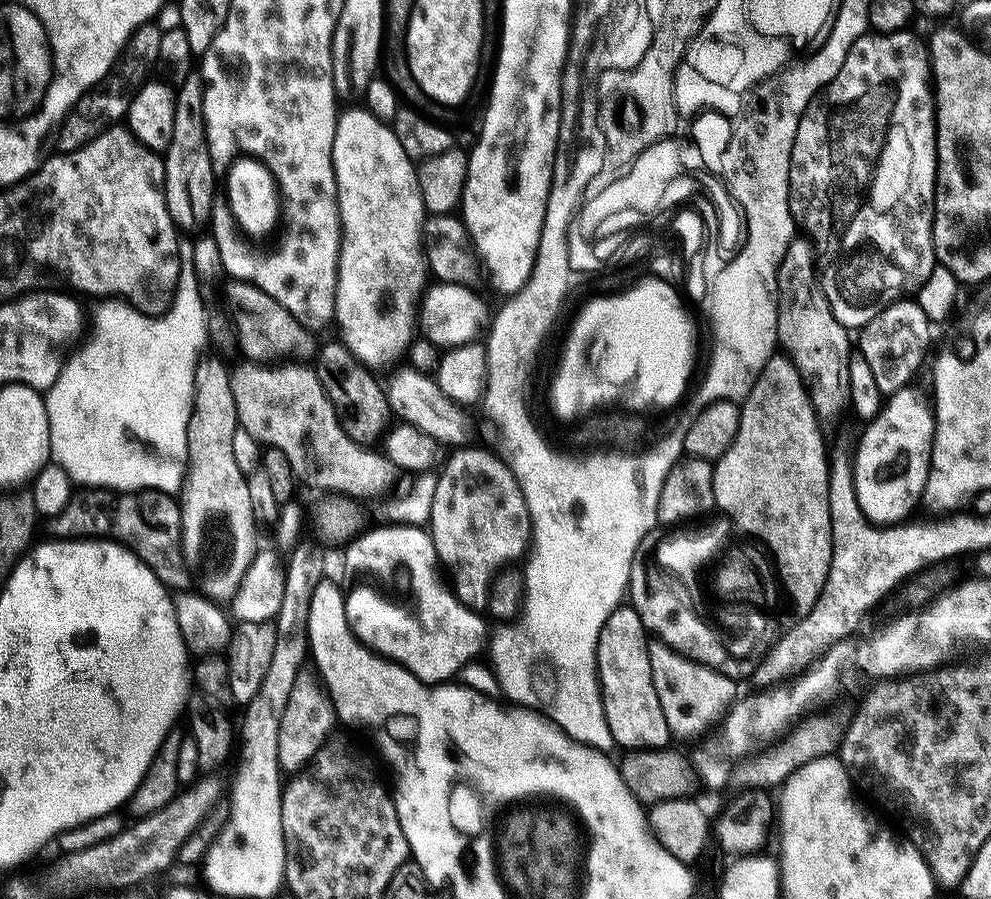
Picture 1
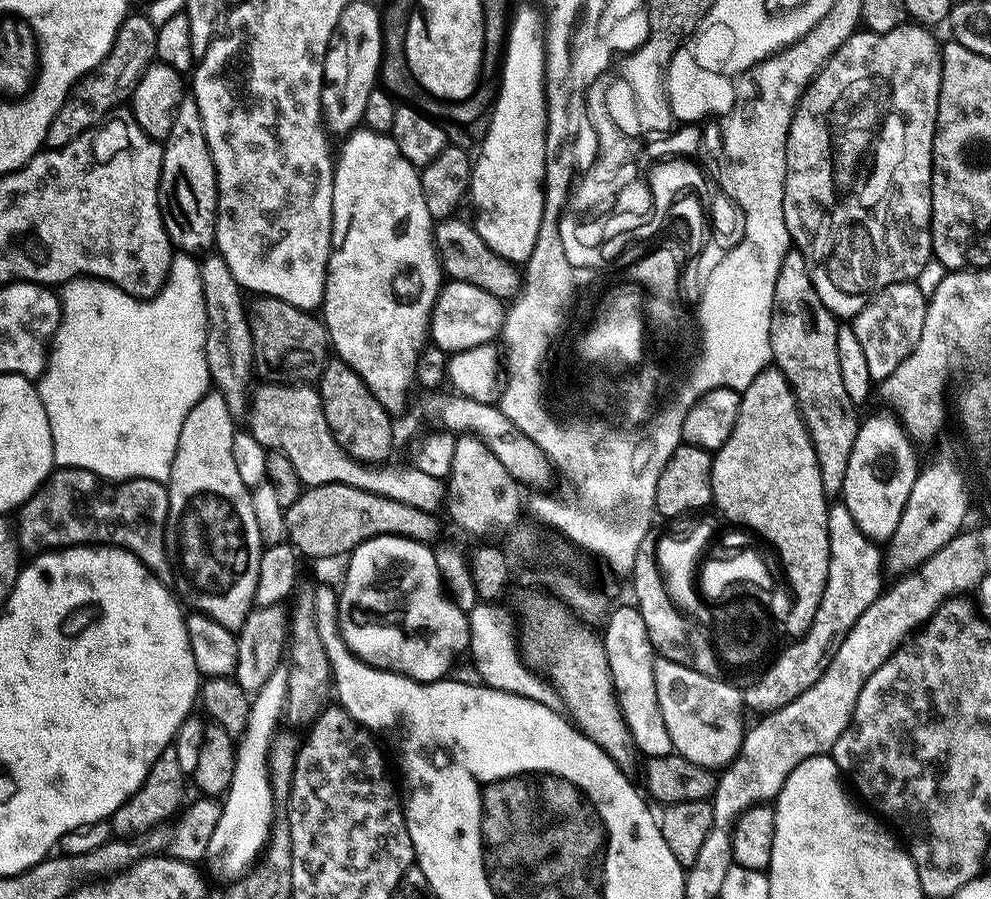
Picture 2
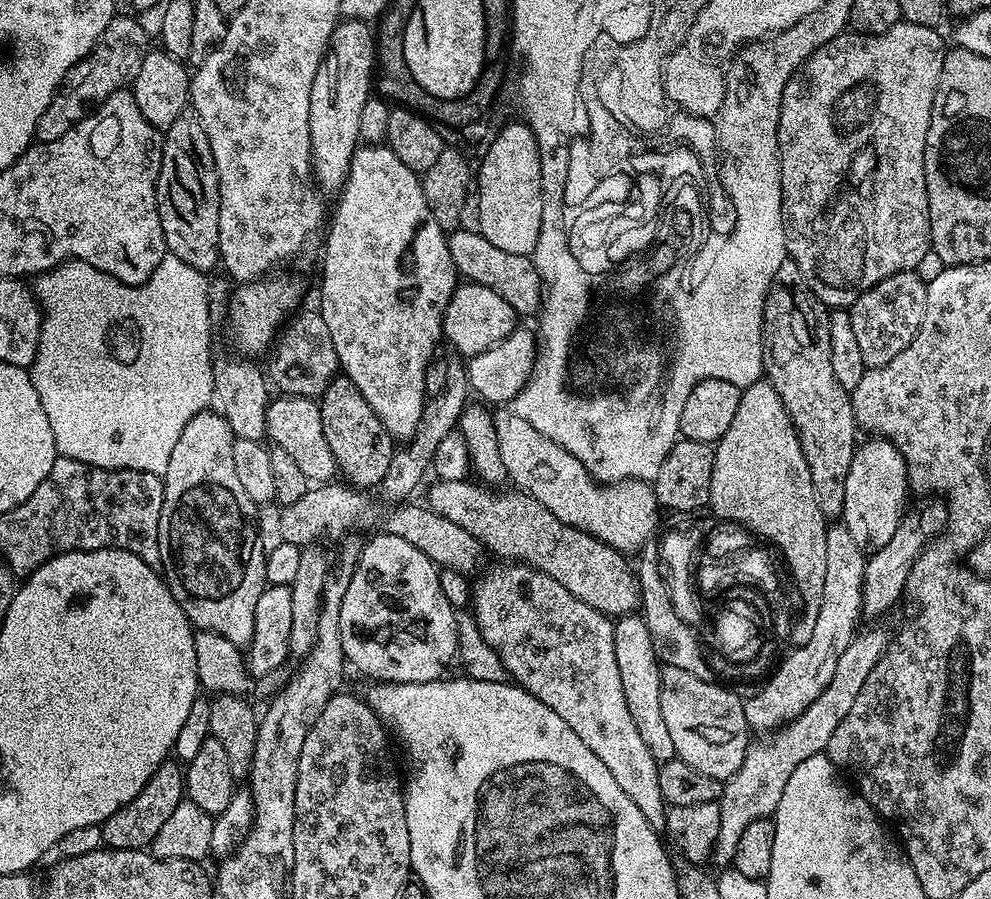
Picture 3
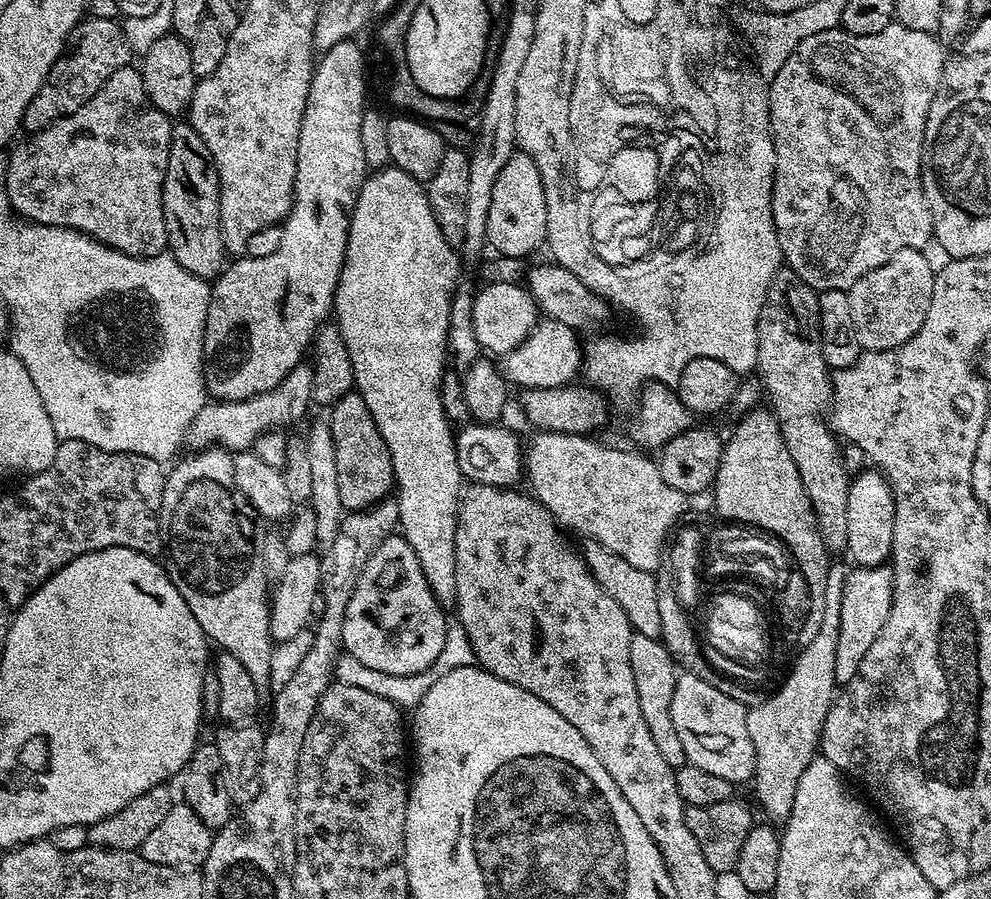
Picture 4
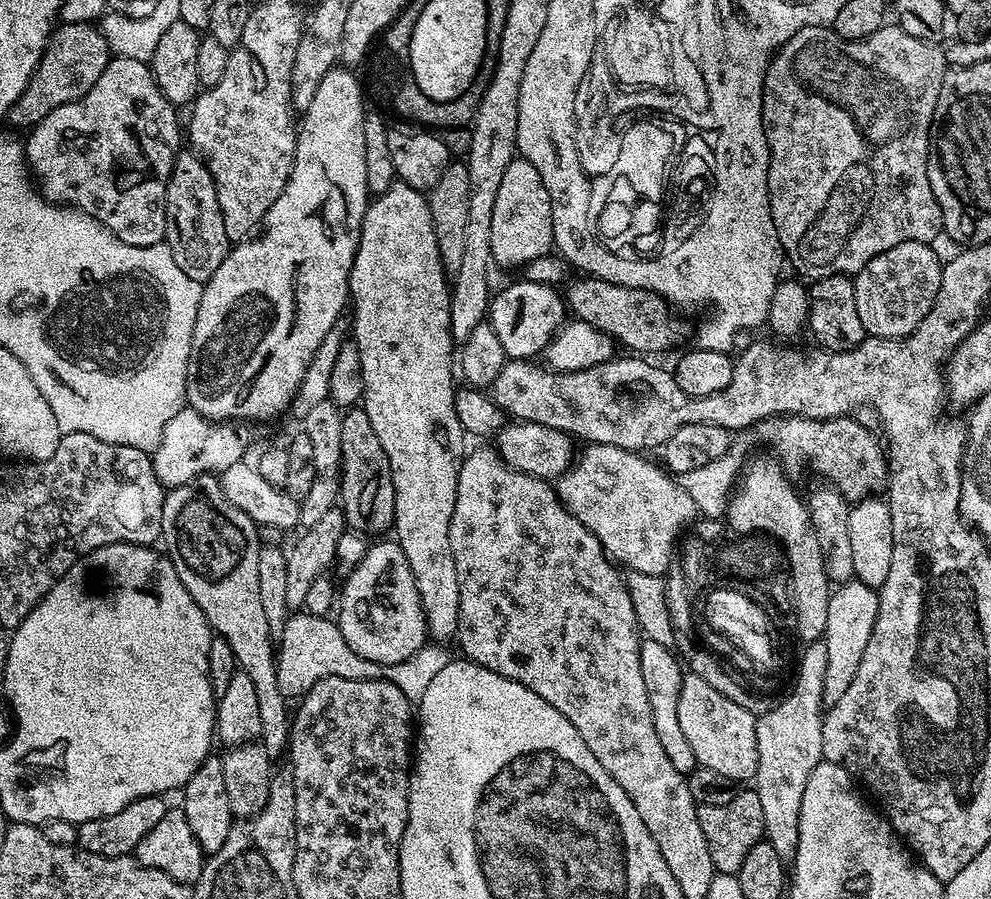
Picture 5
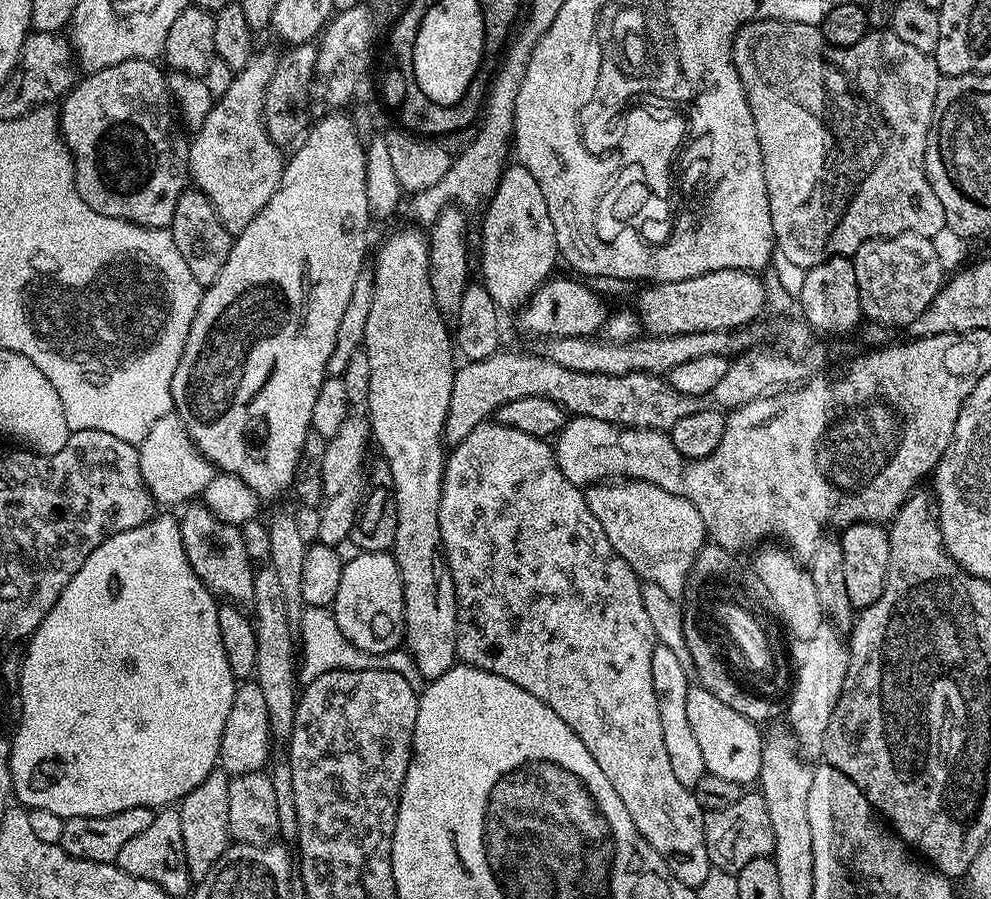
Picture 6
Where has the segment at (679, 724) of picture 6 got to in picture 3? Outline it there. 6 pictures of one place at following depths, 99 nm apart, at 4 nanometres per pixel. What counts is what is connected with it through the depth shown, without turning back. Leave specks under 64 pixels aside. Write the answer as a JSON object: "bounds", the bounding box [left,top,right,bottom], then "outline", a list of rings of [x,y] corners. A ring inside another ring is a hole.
{"bounds":[614,614,675,762],"outline":[[[640,614],[619,617],[615,625],[614,656],[618,662],[618,674],[622,674],[622,691],[626,693],[626,706],[630,706],[630,718],[634,718],[642,742],[646,742],[657,762],[675,760],[674,741],[670,739],[670,729],[662,718],[662,665],[656,657],[654,642],[650,642],[650,630],[646,630],[646,622]]]}

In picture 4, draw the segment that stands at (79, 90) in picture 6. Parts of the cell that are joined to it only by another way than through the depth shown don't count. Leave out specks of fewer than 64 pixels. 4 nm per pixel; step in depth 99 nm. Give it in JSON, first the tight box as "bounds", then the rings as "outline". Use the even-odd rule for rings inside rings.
{"bounds":[3,66,173,256],"outline":[[[129,66],[110,74],[110,78],[106,78],[102,90],[98,90],[98,94],[94,94],[94,98],[90,98],[90,102],[86,102],[86,106],[82,106],[82,110],[74,110],[74,114],[61,120],[55,120],[50,126],[46,126],[46,130],[31,133],[27,138],[24,138],[28,140],[22,141],[23,139],[21,139],[11,149],[11,152],[13,151],[12,156],[7,157],[8,173],[3,184],[8,191],[8,202],[12,205],[13,213],[19,214],[25,221],[49,224],[59,228],[74,228],[77,232],[85,232],[93,240],[99,240],[101,244],[109,244],[111,248],[117,248],[118,251],[127,256],[158,256],[168,246],[166,218],[162,210],[162,186],[166,178],[173,121],[148,99],[148,92],[144,89],[143,75],[137,69],[135,72],[134,68]]]}

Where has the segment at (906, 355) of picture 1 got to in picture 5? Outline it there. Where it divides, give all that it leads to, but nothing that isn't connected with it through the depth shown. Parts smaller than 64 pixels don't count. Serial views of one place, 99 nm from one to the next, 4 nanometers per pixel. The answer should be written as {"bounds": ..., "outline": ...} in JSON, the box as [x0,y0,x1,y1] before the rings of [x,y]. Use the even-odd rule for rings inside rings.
{"bounds":[853,242,943,339],"outline":[[[902,242],[876,255],[853,279],[855,310],[865,335],[880,339],[903,339],[917,328],[929,313],[938,287],[943,264],[929,243]]]}

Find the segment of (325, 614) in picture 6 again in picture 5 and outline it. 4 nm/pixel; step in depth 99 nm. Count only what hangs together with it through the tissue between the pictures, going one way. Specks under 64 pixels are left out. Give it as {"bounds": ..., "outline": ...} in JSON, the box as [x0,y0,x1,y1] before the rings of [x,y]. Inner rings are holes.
{"bounds":[276,610,450,702],"outline":[[[296,610],[284,622],[284,629],[278,633],[276,648],[276,673],[278,674],[278,690],[286,698],[303,698],[308,691],[322,678],[358,678],[359,680],[385,680],[398,686],[402,694],[413,702],[419,702],[426,694],[430,682],[434,682],[438,670],[446,666],[450,659],[447,647],[434,642],[420,648],[406,662],[397,664],[379,664],[370,662],[370,658],[362,658],[355,650],[350,650],[350,642],[342,638],[342,630],[335,619],[327,615],[315,616],[305,610]]]}

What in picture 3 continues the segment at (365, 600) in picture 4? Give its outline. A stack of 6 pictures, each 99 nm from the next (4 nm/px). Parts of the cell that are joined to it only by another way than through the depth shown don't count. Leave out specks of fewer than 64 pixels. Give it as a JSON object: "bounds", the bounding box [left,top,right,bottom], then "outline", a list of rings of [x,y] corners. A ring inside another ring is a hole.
{"bounds":[340,534,460,684],"outline":[[[380,534],[371,541],[365,543],[360,551],[360,561],[354,570],[354,578],[350,578],[350,590],[346,590],[346,598],[342,598],[342,614],[340,615],[340,637],[342,638],[342,650],[344,659],[349,665],[352,664],[364,676],[369,676],[369,681],[383,682],[386,684],[425,684],[431,680],[439,680],[445,675],[451,660],[455,661],[460,646],[460,626],[458,623],[458,612],[446,602],[446,594],[442,594],[440,585],[440,572],[437,565],[432,563],[422,550],[416,549],[406,542],[404,537],[396,537],[387,534]]]}

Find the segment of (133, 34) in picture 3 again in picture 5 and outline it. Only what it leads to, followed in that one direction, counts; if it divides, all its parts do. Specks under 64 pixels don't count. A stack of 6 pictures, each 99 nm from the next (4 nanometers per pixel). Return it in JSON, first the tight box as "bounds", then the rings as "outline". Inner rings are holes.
{"bounds":[7,23,110,130],"outline":[[[61,23],[48,38],[42,58],[26,86],[26,90],[10,106],[7,123],[16,128],[31,130],[50,110],[58,110],[58,106],[66,106],[66,102],[74,102],[98,82],[102,70],[106,70],[110,59],[110,49],[106,38],[99,27],[91,23],[65,24]]]}

